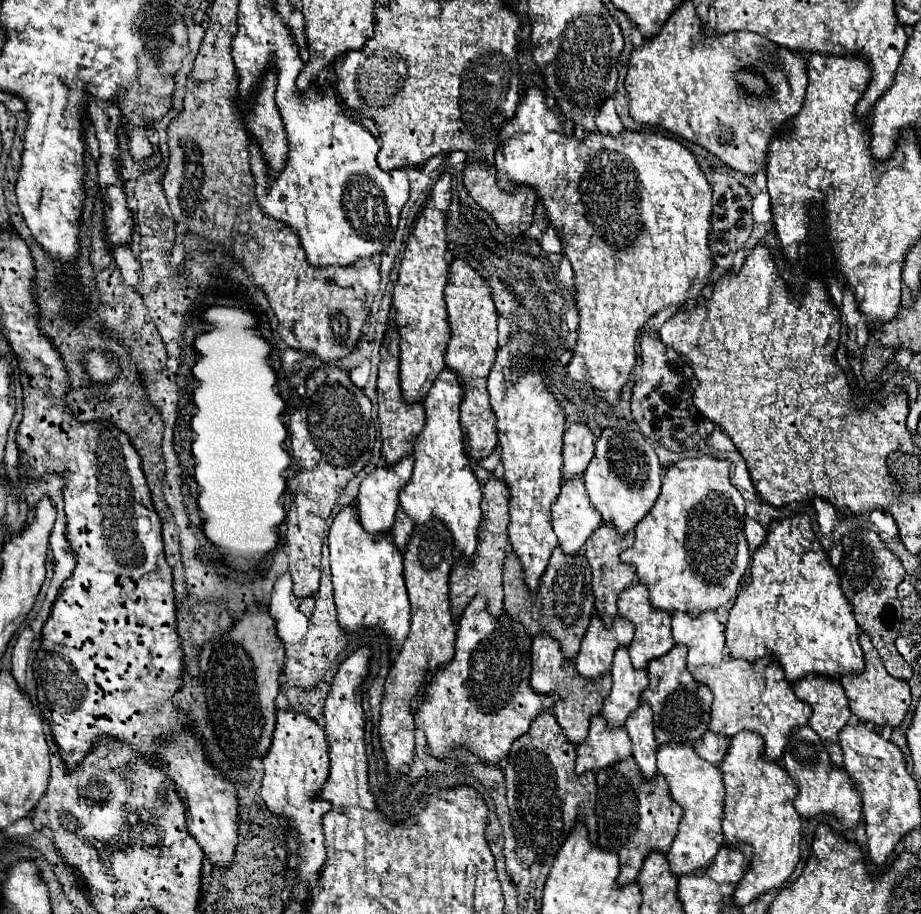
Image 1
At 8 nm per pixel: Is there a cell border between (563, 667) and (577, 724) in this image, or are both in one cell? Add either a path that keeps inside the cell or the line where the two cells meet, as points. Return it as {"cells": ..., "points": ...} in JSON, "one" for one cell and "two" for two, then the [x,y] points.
{"cells":"one","points":[[571,695]]}

